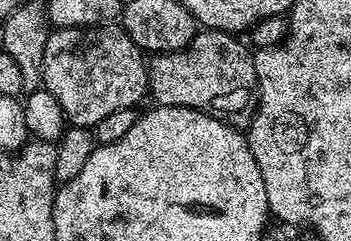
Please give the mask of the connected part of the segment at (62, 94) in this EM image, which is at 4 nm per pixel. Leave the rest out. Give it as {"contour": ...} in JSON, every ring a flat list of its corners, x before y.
{"contour":[[121,26,104,27,60,27,49,32,44,45,44,59,41,86,64,109,67,124,75,127,94,129,104,117,120,109,137,108,142,98,147,98,150,90,148,59,142,48,137,47,132,37]]}

